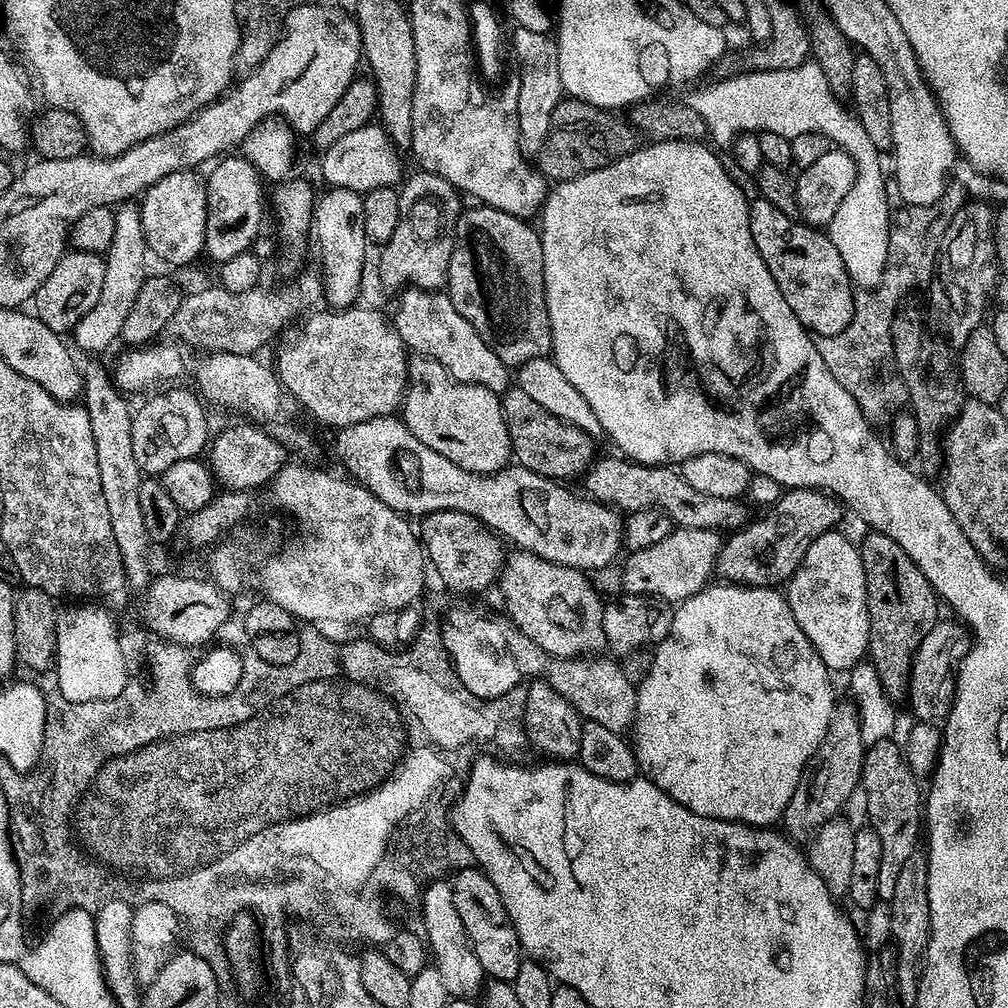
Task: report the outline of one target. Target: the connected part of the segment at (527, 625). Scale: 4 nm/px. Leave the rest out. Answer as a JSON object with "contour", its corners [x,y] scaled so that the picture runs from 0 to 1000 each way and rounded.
{"contour":[[[508,546],[503,549],[500,563],[494,572],[494,584],[500,590],[502,610],[528,639],[538,641],[547,651],[557,653],[575,653],[580,649],[591,649],[594,643],[601,640],[601,629],[597,625],[597,609],[600,596],[595,595],[591,583],[584,572],[573,563],[563,563],[550,558],[542,558],[542,554],[534,554],[528,548]]]}

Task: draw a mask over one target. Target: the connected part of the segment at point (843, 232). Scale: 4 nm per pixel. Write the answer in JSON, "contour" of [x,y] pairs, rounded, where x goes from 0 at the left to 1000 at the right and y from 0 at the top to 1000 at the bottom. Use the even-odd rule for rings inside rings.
{"contour":[[[800,62],[791,67],[764,67],[761,69],[741,70],[742,71],[734,71],[731,75],[722,75],[719,79],[714,79],[711,83],[706,83],[696,88],[695,91],[688,92],[687,96],[682,96],[681,102],[683,102],[683,104],[690,110],[690,112],[696,113],[696,121],[700,121],[700,125],[702,126],[702,135],[704,136],[705,142],[709,144],[711,148],[718,146],[721,148],[723,144],[725,144],[727,140],[737,132],[753,133],[755,131],[763,131],[764,133],[774,133],[785,137],[791,135],[792,133],[804,133],[807,131],[808,133],[815,133],[818,137],[820,137],[822,144],[834,147],[839,153],[843,153],[843,157],[847,157],[847,165],[849,166],[849,180],[843,188],[843,192],[839,192],[839,196],[835,196],[835,202],[831,204],[831,208],[827,212],[827,216],[821,222],[819,229],[822,236],[827,240],[827,244],[831,244],[831,252],[835,252],[835,260],[839,260],[839,272],[845,277],[846,283],[848,283],[850,287],[872,286],[873,278],[876,276],[877,261],[880,256],[880,237],[883,235],[883,216],[881,215],[882,200],[880,198],[879,185],[877,183],[879,171],[877,171],[876,165],[873,164],[875,153],[871,150],[871,148],[869,148],[867,141],[863,141],[863,136],[859,134],[859,129],[855,125],[853,116],[846,113],[842,110],[842,108],[841,112],[840,109],[833,104],[836,103],[834,96],[826,93],[823,89],[823,81],[819,81],[819,73],[815,73],[815,65],[812,65],[808,62]]]}

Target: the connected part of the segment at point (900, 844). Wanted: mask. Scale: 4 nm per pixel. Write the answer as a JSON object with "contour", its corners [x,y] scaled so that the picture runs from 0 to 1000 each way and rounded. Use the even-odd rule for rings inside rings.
{"contour":[[[882,732],[864,739],[857,747],[853,776],[857,798],[861,801],[860,816],[875,834],[875,860],[871,862],[871,887],[880,895],[887,887],[887,879],[899,855],[910,848],[909,836],[915,833],[915,782],[914,775],[900,758],[894,739]]]}

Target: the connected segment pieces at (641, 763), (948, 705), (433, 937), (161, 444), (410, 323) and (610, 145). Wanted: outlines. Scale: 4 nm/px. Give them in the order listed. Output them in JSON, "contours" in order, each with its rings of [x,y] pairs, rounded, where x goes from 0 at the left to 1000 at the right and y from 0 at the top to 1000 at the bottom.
{"contours":[[[[707,578],[683,595],[676,595],[670,600],[663,631],[650,640],[649,648],[645,667],[631,684],[631,713],[627,715],[625,723],[634,765],[647,774],[649,780],[669,792],[669,796],[681,800],[693,810],[709,813],[729,813],[731,817],[745,817],[748,821],[769,818],[769,813],[771,816],[777,811],[784,792],[788,792],[788,784],[798,770],[798,763],[809,751],[815,732],[819,732],[819,720],[823,720],[825,706],[831,697],[830,691],[825,691],[826,672],[815,653],[812,653],[812,645],[808,645],[804,633],[796,629],[796,621],[792,621],[788,605],[784,605],[781,590],[770,583],[742,583],[739,579]]],[[[934,614],[915,633],[915,641],[905,654],[905,664],[901,674],[901,689],[899,698],[905,701],[910,715],[933,716],[944,702],[946,686],[946,668],[952,661],[952,654],[958,650],[962,642],[962,628],[957,620],[947,614]]],[[[438,871],[426,876],[419,885],[421,895],[420,932],[423,934],[427,952],[438,970],[438,978],[442,978],[445,989],[468,990],[479,981],[482,969],[478,962],[478,954],[474,954],[474,946],[464,937],[462,923],[458,919],[458,911],[454,911],[454,902],[450,899],[450,887],[447,876]]],[[[171,383],[166,387],[156,388],[144,396],[147,398],[140,405],[134,406],[131,415],[131,434],[133,435],[133,454],[137,457],[140,469],[162,470],[166,464],[173,462],[173,458],[197,453],[198,447],[201,444],[203,447],[204,441],[207,439],[206,413],[202,410],[203,402],[200,400],[199,394],[193,388],[186,389],[185,386],[179,384],[183,383]]],[[[412,284],[402,285],[397,292],[397,299],[393,302],[391,324],[406,350],[424,353],[425,356],[442,363],[442,367],[454,379],[473,381],[493,391],[504,388],[506,384],[505,362],[500,361],[498,355],[494,355],[494,351],[490,351],[490,347],[486,347],[486,343],[482,343],[482,339],[478,339],[474,327],[470,327],[470,323],[466,323],[466,319],[462,319],[462,315],[458,315],[458,312],[454,312],[450,300],[443,292],[437,288],[426,288]]],[[[557,99],[550,109],[550,126],[534,152],[535,174],[548,181],[568,179],[585,169],[605,165],[614,155],[624,155],[633,145],[633,132],[626,122],[618,123],[611,115],[614,114],[576,99]]]]}

